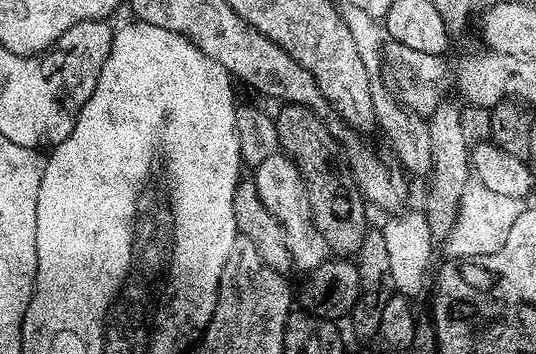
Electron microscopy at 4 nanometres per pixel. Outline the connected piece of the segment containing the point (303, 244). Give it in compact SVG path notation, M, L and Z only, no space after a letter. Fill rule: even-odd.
M278 153L267 157L265 166L256 168L255 182L259 191L259 197L267 209L283 225L285 234L289 241L289 258L294 264L298 263L302 267L302 272L308 273L314 267L318 267L326 258L327 251L319 242L310 220L307 218L307 208L305 206L305 184L301 181L299 169L289 160L289 156L284 153ZM277 167L269 175L269 170Z

